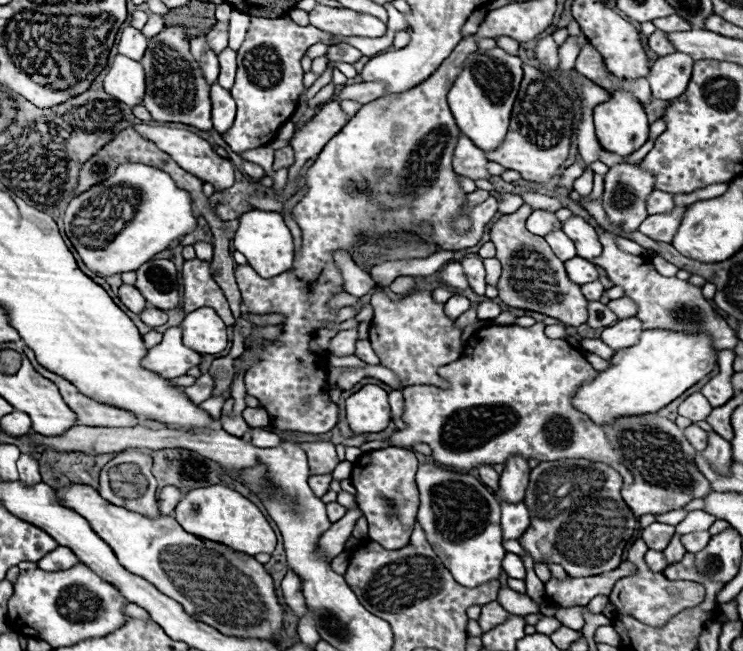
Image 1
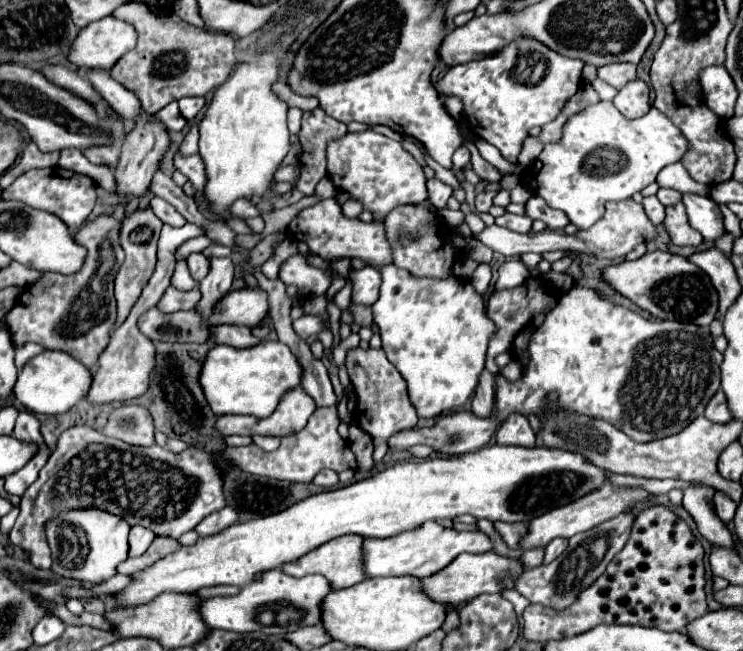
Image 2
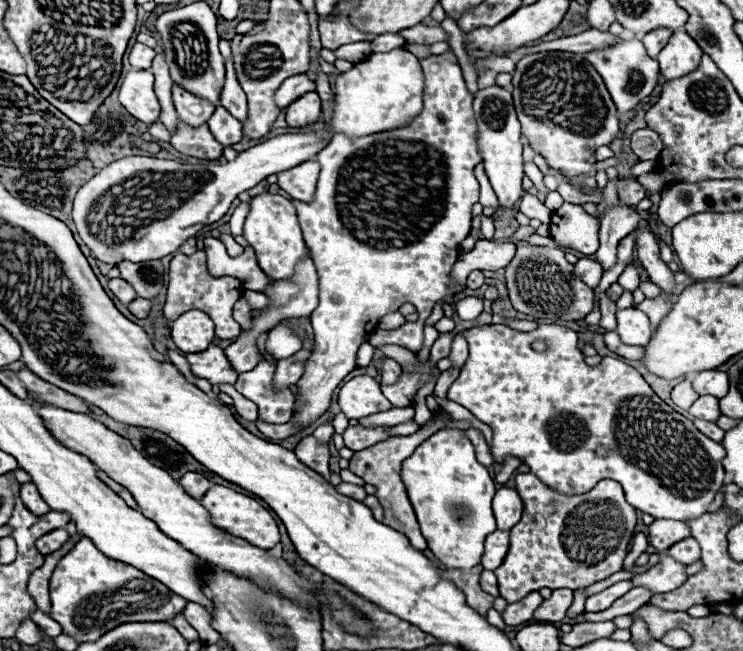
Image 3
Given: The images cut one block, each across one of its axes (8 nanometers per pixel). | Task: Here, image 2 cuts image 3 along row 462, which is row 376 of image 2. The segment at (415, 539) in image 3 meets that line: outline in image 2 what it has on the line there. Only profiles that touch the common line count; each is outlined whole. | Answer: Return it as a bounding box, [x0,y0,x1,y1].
[346,348,418,462]

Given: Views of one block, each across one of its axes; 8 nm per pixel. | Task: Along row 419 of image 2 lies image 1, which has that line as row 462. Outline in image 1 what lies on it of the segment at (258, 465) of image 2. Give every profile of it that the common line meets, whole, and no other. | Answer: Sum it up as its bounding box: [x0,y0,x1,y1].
[304,442,340,474]

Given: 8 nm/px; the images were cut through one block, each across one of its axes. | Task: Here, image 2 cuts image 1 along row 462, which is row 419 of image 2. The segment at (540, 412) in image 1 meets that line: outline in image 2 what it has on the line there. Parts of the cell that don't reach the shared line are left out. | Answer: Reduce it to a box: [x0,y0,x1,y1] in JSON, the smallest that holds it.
[388,288,722,454]

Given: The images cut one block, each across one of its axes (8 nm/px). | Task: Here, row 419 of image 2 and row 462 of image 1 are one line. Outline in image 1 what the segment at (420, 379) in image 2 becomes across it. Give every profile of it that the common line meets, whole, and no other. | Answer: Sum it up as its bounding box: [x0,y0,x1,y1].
[416,462,506,588]

